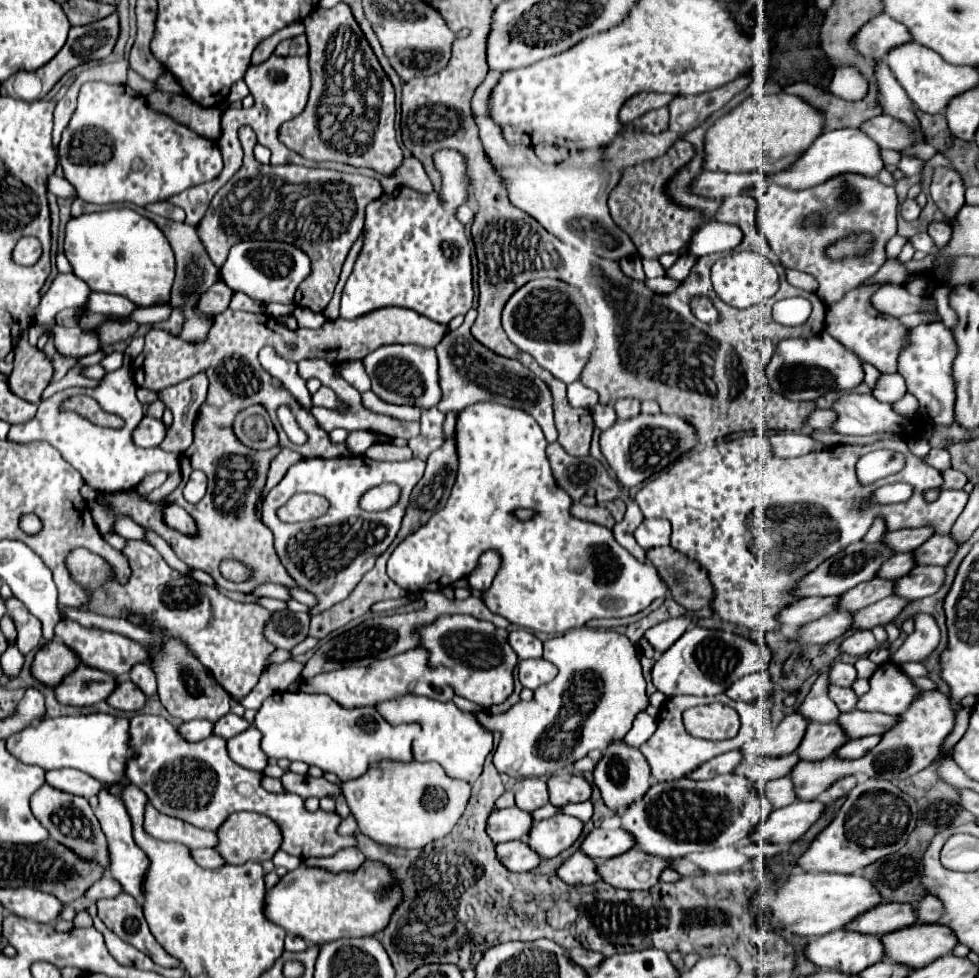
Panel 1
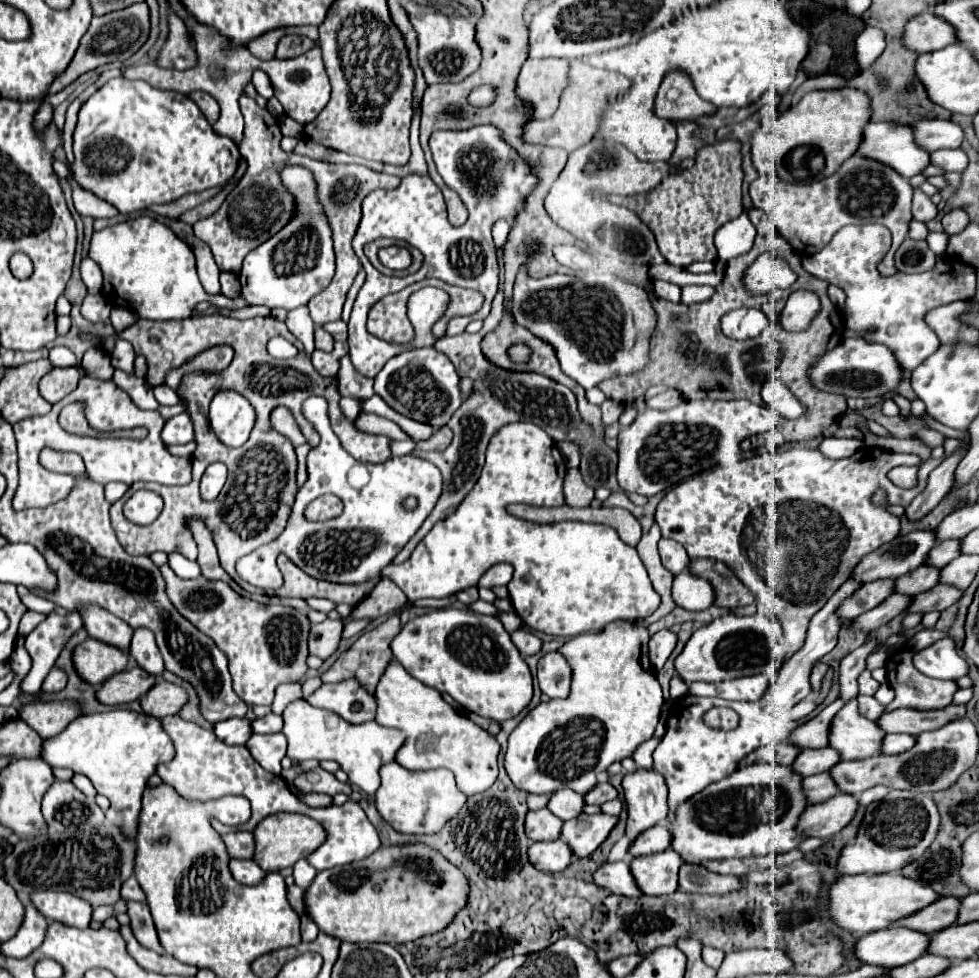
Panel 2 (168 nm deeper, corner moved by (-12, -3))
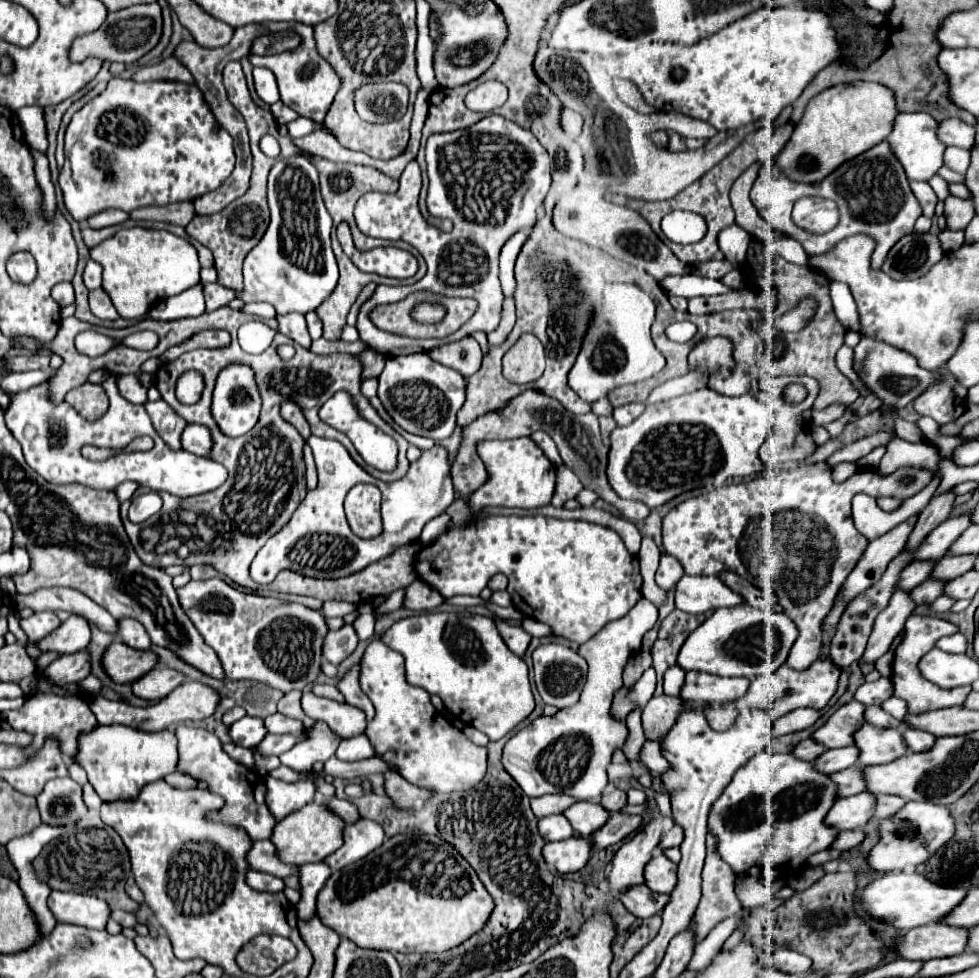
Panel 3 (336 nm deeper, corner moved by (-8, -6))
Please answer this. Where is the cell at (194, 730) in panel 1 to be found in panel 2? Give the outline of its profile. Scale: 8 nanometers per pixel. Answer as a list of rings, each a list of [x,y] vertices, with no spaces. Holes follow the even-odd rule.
[[[228,719],[214,725],[214,733],[218,739],[222,739],[228,745],[246,745],[246,741],[252,737],[250,719]]]

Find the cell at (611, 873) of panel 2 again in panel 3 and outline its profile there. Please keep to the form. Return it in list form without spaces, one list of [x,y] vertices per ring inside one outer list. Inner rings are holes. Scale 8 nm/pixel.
[[[646,884],[630,886],[630,890],[626,890],[626,894],[620,894],[620,902],[638,918],[650,918],[650,916],[662,912],[668,898],[670,898],[668,894],[652,892]]]

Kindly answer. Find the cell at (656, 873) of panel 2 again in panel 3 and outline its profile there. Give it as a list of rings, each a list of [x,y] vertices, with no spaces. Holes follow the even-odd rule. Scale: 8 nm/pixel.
[[[654,852],[654,858],[646,864],[646,886],[658,894],[670,894],[676,884],[676,864],[672,864],[662,852]]]

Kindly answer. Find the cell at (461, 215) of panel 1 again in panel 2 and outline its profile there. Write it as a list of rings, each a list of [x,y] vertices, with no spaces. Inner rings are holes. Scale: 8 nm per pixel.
[[[498,221],[496,225],[494,225],[494,229],[492,229],[492,235],[494,235],[494,239],[496,239],[496,249],[502,253],[504,251],[504,245],[506,245],[506,239],[508,239],[508,233],[510,233],[510,229],[512,229],[512,225],[510,225],[510,221]]]

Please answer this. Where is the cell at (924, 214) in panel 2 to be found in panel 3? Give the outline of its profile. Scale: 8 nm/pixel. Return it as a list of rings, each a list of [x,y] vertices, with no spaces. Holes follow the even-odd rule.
[[[910,182],[910,188],[914,192],[914,196],[918,198],[920,206],[922,206],[922,214],[932,218],[934,216],[934,206],[938,202],[936,194],[932,192],[932,188],[928,186],[928,182]]]

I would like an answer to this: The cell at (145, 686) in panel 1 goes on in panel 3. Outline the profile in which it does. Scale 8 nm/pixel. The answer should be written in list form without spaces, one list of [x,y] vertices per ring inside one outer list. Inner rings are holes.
[[[124,618],[118,622],[118,632],[120,632],[120,640],[134,648],[134,650],[150,650],[150,636],[146,634],[144,626],[132,618]]]

